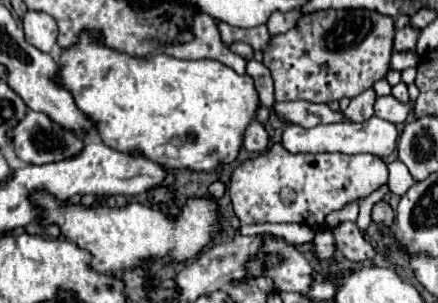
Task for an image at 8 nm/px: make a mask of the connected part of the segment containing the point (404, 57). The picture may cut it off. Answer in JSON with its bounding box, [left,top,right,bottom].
[390,51,418,71]

